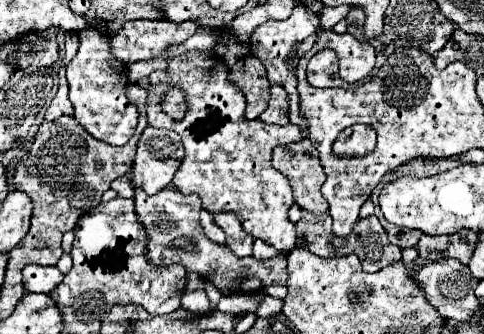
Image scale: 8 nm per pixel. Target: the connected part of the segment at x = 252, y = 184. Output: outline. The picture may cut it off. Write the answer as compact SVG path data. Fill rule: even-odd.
M198 52L198 62L190 62L190 56L178 60L178 72L174 72L174 76L170 76L164 70L158 70L158 84L154 84L154 88L148 92L148 108L154 108L154 112L150 112L150 120L148 120L150 126L168 128L182 136L186 156L182 160L180 170L174 174L174 180L172 180L176 190L180 190L182 194L198 194L202 200L202 208L208 210L210 214L216 214L216 212L238 214L244 230L252 238L258 238L258 240L274 246L276 250L288 252L296 246L296 228L288 220L288 208L294 204L292 188L290 188L286 176L282 176L278 170L274 170L272 150L276 146L284 146L284 144L302 140L304 138L302 128L298 128L294 124L270 126L260 120L258 120L258 124L250 126L250 123L254 121L243 120L246 98L244 98L242 90L230 82L230 70L224 64L224 60L220 56L208 54L208 52ZM174 86L186 94L184 120L172 120L168 114L164 114L160 110L160 100L164 98L164 90L170 90Z

